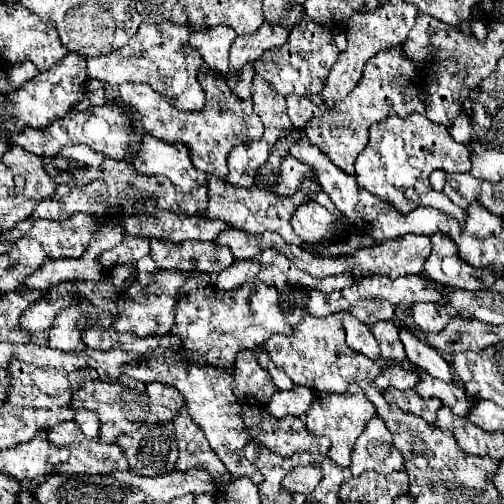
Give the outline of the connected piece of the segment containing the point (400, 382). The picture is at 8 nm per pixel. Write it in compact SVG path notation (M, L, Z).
M389 366L375 378L375 386L379 390L389 388L389 386L393 386L397 390L409 390L415 386L415 380L419 380L419 376L415 376L415 372L405 372L403 368Z

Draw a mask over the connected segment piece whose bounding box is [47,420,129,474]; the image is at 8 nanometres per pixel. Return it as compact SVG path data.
M75 420L59 424L47 432L49 442L69 450L69 462L59 464L55 474L107 474L113 470L127 470L129 464L119 452L117 444L101 444L101 440L87 440Z

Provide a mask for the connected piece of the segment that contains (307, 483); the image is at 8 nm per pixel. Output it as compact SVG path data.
M313 464L299 466L299 468L293 468L293 472L285 476L285 488L289 492L311 494L315 490L315 486L319 484L319 480L321 480L319 468L315 468Z

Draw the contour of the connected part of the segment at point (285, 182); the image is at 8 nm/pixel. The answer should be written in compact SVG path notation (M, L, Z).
M291 154L283 158L281 164L281 182L279 188L275 188L275 194L293 194L299 186L299 180L303 180L303 176L309 176L311 168L307 168L305 164L297 162Z

